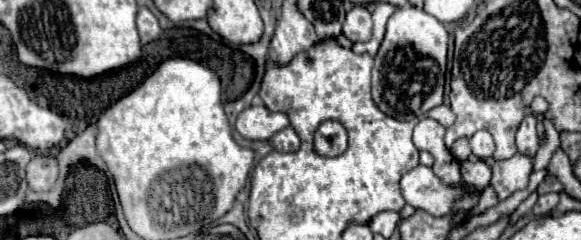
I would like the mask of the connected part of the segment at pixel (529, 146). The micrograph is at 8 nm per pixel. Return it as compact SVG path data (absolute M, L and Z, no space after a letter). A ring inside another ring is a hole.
M528 115L518 133L516 133L516 143L518 143L518 153L524 153L524 155L530 155L534 157L536 151L538 151L538 133L536 133L536 117L534 115Z

